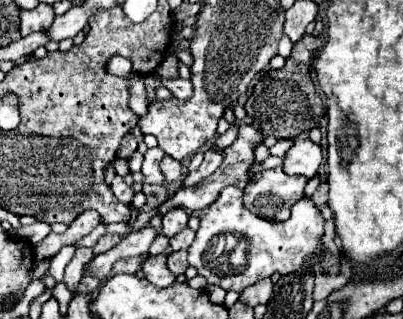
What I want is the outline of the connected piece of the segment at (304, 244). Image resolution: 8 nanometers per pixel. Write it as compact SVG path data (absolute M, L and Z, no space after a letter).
M227 186L201 218L201 228L189 246L189 264L207 280L207 284L241 294L243 288L269 278L273 272L291 274L303 268L305 262L317 264L317 252L323 246L323 226L325 220L309 198L303 198L293 206L289 220L271 222L253 216L243 206L243 190Z

